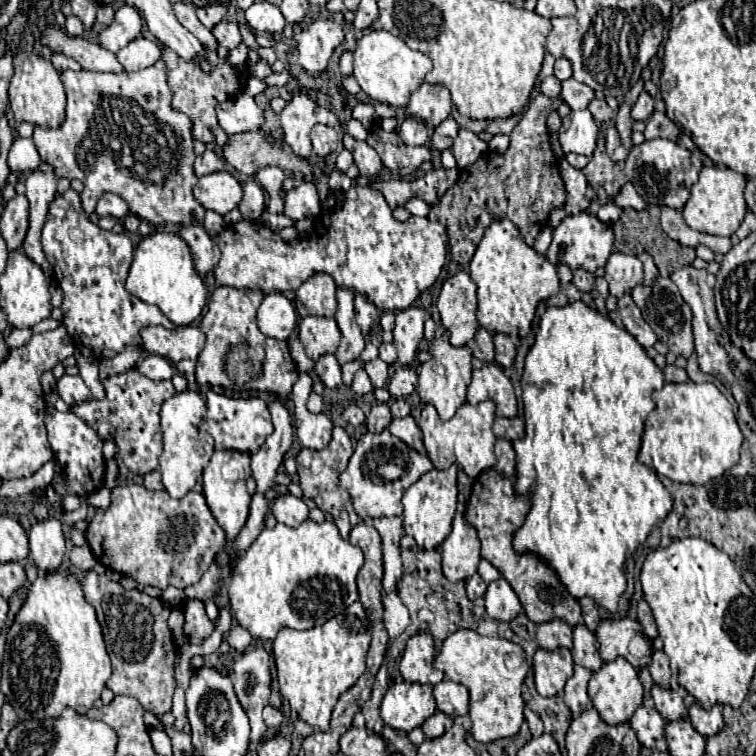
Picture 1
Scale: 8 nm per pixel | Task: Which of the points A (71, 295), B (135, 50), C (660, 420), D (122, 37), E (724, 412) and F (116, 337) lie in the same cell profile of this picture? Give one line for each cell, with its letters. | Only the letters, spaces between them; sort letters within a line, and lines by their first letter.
A F
B
C E
D

